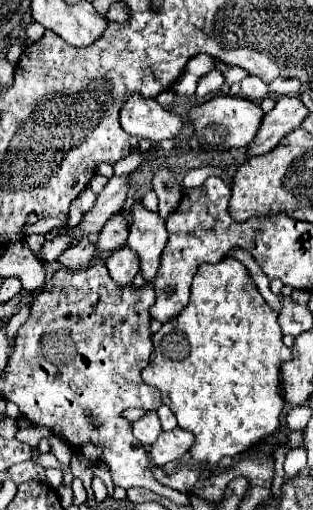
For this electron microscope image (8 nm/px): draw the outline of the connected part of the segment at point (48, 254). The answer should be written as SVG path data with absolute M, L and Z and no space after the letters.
M55 238L55 240L51 240L51 242L45 242L43 244L43 248L41 248L41 252L39 252L39 260L43 262L43 264L49 264L49 262L55 262L57 258L59 258L59 254L71 244L73 240L71 238Z

